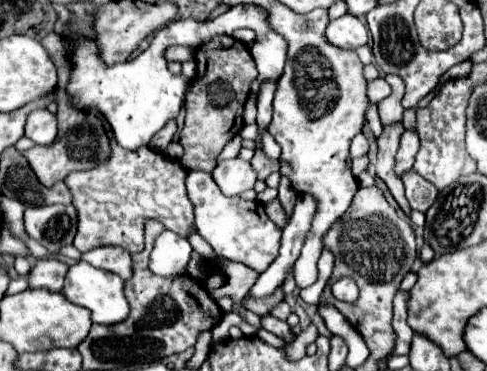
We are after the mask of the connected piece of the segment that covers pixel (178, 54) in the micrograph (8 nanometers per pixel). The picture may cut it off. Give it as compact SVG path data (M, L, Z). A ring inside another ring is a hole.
M170 47L166 49L168 61L194 61L194 51L188 47Z

